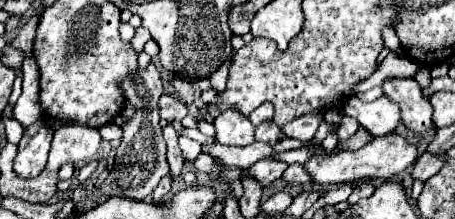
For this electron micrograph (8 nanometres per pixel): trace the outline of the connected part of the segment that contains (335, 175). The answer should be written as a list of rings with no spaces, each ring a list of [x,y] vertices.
[[[387,134],[387,136],[379,136],[373,138],[369,144],[365,144],[363,148],[355,150],[355,152],[339,152],[339,154],[323,154],[323,156],[315,156],[311,158],[311,162],[305,164],[307,172],[313,176],[315,182],[319,184],[345,184],[345,182],[355,182],[361,178],[391,178],[393,174],[403,172],[405,168],[409,168],[415,160],[417,160],[417,146],[407,142],[403,136],[399,134]]]

